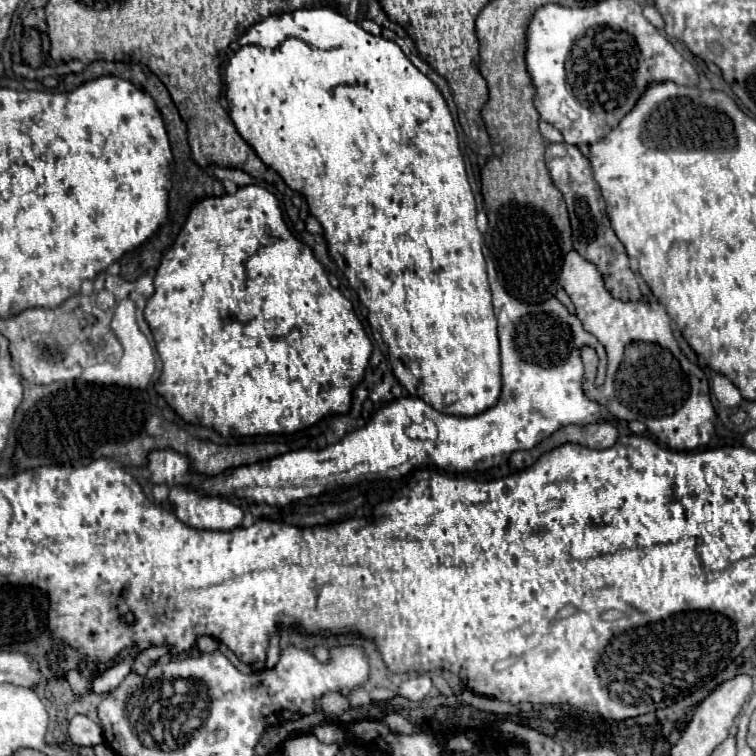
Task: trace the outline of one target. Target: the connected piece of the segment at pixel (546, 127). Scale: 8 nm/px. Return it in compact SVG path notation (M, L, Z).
M540 122L540 132L548 142L562 142L562 134L548 122Z

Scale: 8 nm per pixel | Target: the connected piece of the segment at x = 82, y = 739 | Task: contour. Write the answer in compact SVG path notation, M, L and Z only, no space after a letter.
M74 716L68 724L68 736L76 746L96 746L104 742L102 728L88 716Z

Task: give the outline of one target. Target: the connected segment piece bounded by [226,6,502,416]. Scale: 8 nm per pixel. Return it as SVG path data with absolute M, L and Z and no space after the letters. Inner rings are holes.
M320 6L302 8L284 16L272 16L262 24L254 24L242 38L232 42L230 62L226 66L226 98L230 102L230 118L240 136L254 148L254 152L266 166L274 168L292 190L300 192L306 198L312 216L322 224L332 258L342 268L348 284L358 292L360 302L370 310L368 320L380 330L382 340L388 344L388 360L398 382L412 396L422 398L426 404L430 402L430 406L444 414L476 416L492 408L500 398L502 378L496 316L492 310L492 294L482 252L484 238L476 228L476 204L464 170L456 126L438 86L430 82L430 78L424 76L404 56L396 42L372 36L336 10Z

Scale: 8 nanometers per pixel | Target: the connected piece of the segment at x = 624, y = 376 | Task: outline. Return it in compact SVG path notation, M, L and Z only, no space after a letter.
M574 250L564 260L560 284L572 298L586 330L604 344L608 354L606 382L594 388L590 398L606 406L616 418L644 422L648 432L654 432L660 442L668 442L672 450L706 446L714 432L714 408L706 392L708 384L702 372L680 354L666 310L642 302L616 300L604 288L598 266Z

